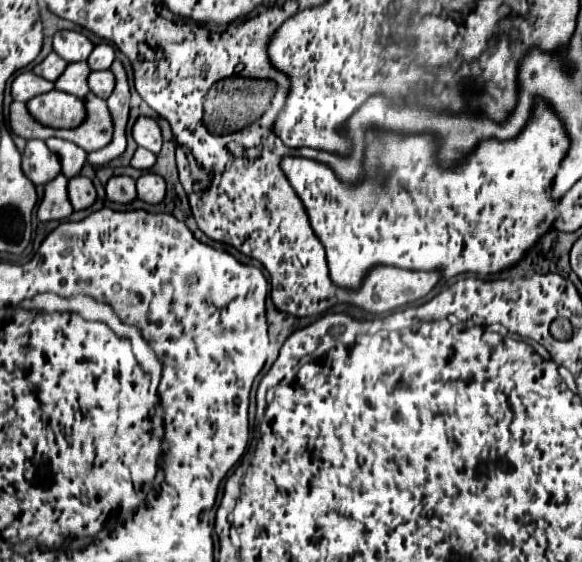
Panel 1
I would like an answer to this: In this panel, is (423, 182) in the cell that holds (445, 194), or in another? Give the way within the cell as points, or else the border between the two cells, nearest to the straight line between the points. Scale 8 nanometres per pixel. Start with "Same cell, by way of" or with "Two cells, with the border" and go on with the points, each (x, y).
Same cell, by way of (434, 185)

